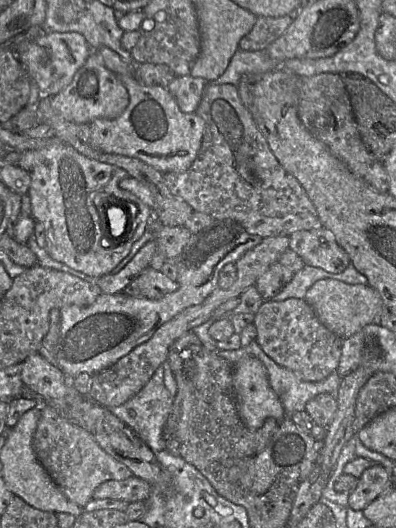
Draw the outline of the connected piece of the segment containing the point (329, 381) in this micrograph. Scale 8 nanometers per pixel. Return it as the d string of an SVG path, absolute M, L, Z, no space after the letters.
M256 341L239 349L216 352L218 356L232 364L247 356L258 358L266 368L270 386L281 401L285 417L305 410L307 402L319 394L328 393L336 396L342 382L337 371L318 382L303 381L293 371L278 365L266 355Z

